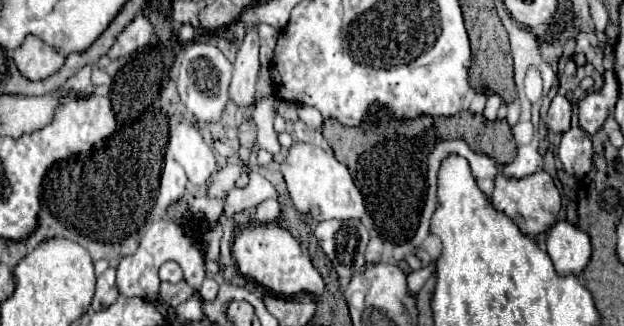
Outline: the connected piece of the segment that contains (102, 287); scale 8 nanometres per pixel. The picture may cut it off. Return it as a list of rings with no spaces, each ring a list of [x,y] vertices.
[[[107,268],[99,278],[95,286],[95,296],[91,302],[93,310],[103,310],[111,306],[117,300],[117,288],[115,288],[115,268]]]

